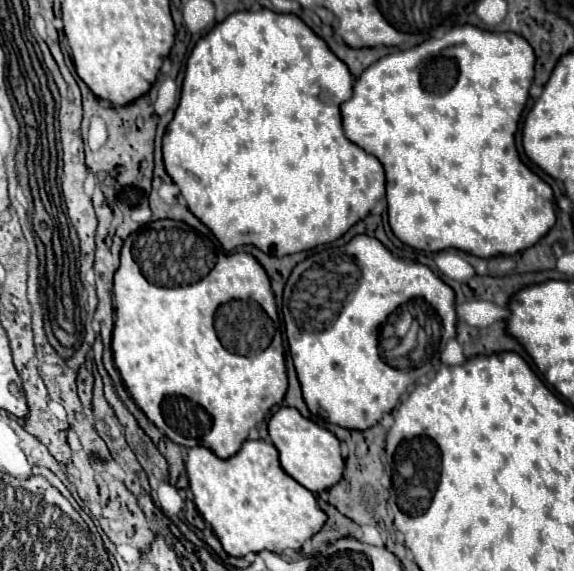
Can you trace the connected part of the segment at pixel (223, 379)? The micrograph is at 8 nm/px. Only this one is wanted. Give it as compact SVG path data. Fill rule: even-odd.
M163 219L163 221L151 221L131 233L121 249L121 265L115 273L115 285L113 285L113 295L115 295L115 327L113 327L113 359L115 367L119 369L127 391L135 399L135 403L145 411L145 415L175 443L181 447L207 447L215 451L219 457L227 459L233 457L243 441L247 439L247 433L251 427L261 423L265 419L265 413L281 403L285 391L287 391L287 371L285 371L285 351L283 351L283 335L279 327L279 315L267 315L267 313L277 313L277 303L273 297L273 289L269 283L269 277L261 263L251 255L251 253L225 253L221 249L213 249L209 243L193 243L193 233L195 229L189 227L183 221L173 221L173 219Z

